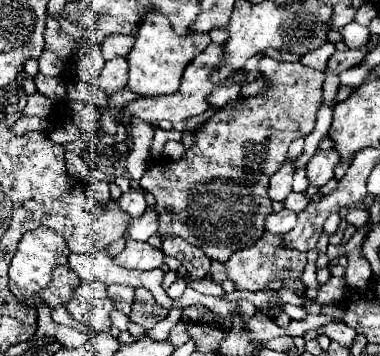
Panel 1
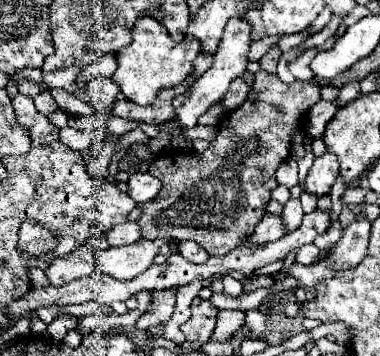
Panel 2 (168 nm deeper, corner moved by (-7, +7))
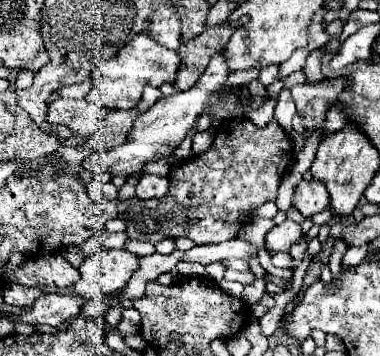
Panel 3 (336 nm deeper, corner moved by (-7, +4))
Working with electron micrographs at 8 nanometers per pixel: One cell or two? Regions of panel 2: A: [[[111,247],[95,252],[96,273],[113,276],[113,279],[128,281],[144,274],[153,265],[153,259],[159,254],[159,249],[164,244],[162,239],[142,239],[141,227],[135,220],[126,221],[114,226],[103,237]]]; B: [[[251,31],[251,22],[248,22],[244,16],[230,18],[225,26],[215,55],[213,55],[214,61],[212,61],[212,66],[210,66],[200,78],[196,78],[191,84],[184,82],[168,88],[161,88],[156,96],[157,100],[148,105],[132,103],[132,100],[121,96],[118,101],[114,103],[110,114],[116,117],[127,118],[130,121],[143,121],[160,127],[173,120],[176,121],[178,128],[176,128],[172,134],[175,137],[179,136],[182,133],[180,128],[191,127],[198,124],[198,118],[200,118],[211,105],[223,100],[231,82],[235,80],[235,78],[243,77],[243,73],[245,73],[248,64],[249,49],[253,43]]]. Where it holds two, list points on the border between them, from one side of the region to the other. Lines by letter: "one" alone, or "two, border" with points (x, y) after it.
A: two, border (141, 239), (133, 243), (111, 247)
B: two, border (189, 84), (182, 93), (173, 99), (174, 120)

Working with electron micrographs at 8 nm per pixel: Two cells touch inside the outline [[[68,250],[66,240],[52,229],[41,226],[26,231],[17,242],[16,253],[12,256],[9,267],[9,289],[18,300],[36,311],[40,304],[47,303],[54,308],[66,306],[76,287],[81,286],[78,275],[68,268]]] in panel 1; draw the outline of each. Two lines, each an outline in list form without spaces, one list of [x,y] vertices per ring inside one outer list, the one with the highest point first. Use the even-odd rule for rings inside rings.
[[[41,226],[26,231],[19,242],[17,242],[16,253],[12,256],[9,267],[9,289],[18,300],[36,311],[40,304],[45,303],[39,297],[38,292],[51,284],[52,272],[59,266],[68,268],[67,257],[71,251],[68,250],[66,240],[52,229]]]
[[[59,266],[52,273],[53,278],[51,279],[49,287],[38,292],[39,297],[51,309],[57,307],[57,305],[66,306],[67,302],[70,301],[70,297],[72,297],[72,293],[74,293],[74,289],[81,286],[78,275],[72,269]]]

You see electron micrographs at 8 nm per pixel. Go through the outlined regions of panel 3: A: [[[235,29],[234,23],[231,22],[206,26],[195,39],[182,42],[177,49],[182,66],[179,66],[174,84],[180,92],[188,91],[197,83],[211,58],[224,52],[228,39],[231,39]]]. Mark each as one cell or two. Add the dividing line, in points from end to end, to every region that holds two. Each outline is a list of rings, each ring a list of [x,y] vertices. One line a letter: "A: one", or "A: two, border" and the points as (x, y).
A: one

